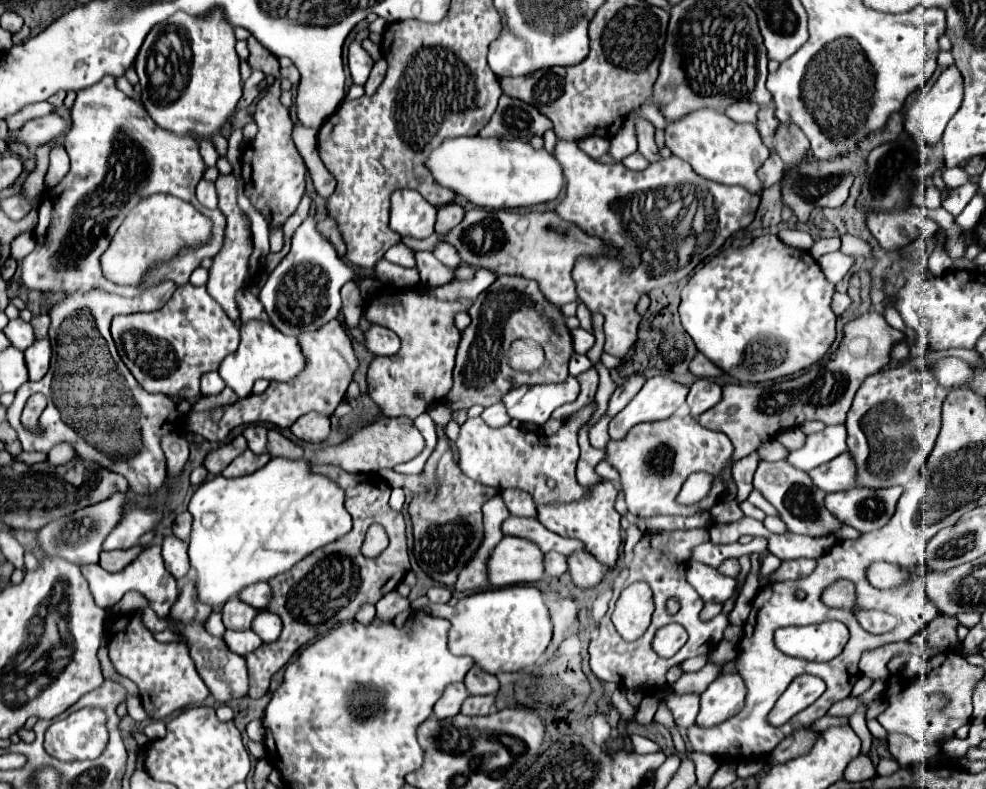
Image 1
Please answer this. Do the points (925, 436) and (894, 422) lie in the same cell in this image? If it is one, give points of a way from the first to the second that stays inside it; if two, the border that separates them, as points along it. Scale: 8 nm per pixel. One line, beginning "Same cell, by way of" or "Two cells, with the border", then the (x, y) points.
Same cell, by way of (911, 428)

